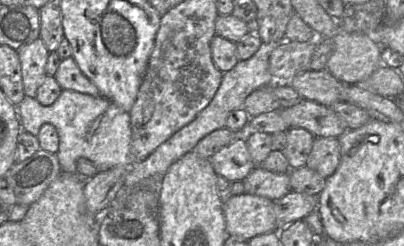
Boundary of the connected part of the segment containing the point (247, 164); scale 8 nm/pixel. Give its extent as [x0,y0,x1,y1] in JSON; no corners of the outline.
[209,137,255,182]

